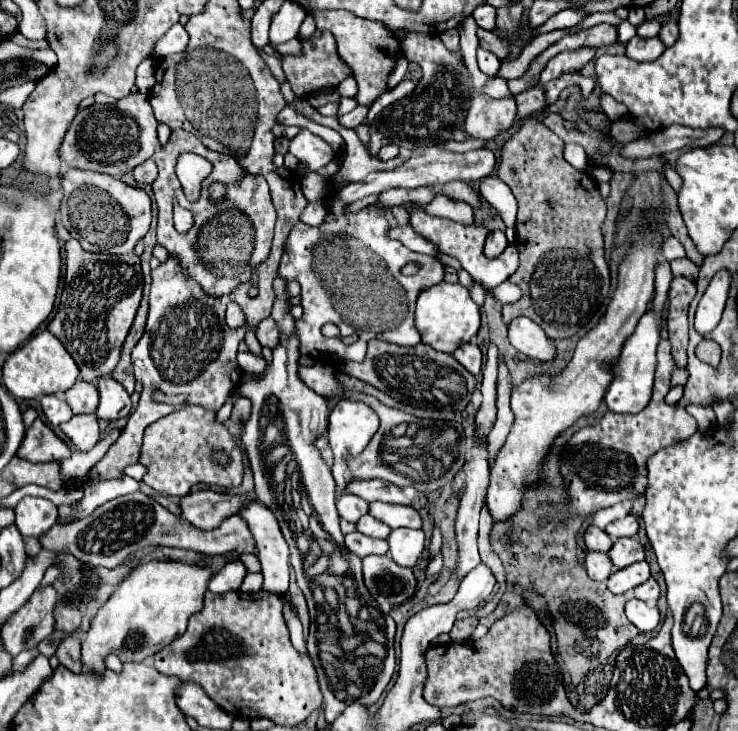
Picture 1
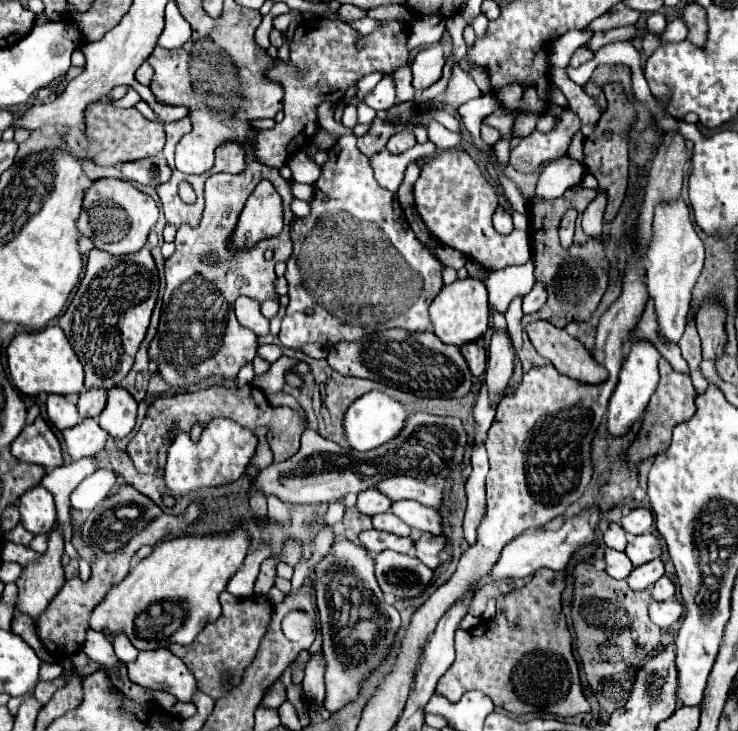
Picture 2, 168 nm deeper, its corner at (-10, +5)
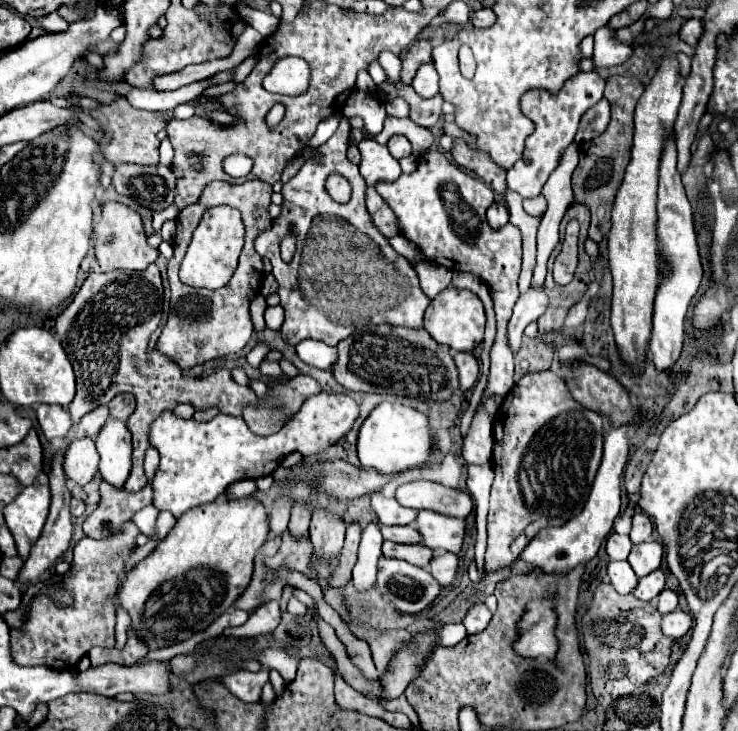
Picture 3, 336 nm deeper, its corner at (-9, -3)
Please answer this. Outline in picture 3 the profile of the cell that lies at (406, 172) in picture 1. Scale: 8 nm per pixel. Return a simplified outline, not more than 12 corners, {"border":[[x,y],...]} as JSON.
{"border":[[402,98],[386,103],[392,117],[408,118],[409,106]]}

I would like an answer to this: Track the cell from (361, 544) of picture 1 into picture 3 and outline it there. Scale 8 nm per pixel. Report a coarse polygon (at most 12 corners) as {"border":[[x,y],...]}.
{"border":[[383,541],[383,555],[427,567],[433,551],[423,543]]}

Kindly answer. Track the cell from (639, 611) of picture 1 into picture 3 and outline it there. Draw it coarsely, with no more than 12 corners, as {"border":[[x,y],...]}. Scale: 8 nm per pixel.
{"border":[[681,609],[663,617],[663,633],[681,639],[693,617]]}

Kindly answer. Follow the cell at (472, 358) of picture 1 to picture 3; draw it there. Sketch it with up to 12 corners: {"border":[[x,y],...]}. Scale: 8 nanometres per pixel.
{"border":[[457,353],[459,391],[465,393],[479,379],[473,353]]}

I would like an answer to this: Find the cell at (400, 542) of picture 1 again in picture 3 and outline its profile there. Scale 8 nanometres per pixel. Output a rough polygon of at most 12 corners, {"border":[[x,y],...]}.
{"border":[[437,553],[427,569],[443,587],[453,583],[459,559]]}

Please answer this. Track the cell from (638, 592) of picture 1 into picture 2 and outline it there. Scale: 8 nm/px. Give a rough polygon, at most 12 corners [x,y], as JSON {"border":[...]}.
{"border":[[664,575],[652,585],[652,597],[666,601],[674,595],[672,581]]}

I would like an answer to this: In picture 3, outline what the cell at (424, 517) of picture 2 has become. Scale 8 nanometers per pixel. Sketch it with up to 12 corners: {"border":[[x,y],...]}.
{"border":[[419,511],[415,525],[433,551],[461,551],[465,519]]}

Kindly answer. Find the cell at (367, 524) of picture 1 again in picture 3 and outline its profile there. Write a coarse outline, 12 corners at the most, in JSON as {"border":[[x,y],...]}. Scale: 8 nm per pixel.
{"border":[[381,525],[383,539],[393,543],[421,543],[413,525]]}

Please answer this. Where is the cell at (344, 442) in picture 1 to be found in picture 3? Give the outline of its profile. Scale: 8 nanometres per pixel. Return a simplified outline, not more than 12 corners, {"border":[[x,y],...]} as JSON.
{"border":[[383,401],[359,431],[365,469],[425,467],[435,437],[425,413]]}

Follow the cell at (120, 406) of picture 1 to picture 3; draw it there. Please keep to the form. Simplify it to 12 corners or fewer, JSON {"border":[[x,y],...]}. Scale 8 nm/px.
{"border":[[109,419],[95,439],[99,473],[121,489],[131,471],[131,435]]}

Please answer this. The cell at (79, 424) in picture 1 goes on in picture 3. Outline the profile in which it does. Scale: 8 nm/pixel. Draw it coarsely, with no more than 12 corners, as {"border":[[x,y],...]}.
{"border":[[93,439],[71,441],[65,475],[87,485],[97,475]]}

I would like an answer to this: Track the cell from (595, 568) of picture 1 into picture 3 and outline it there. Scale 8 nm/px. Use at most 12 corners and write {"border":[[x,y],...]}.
{"border":[[611,561],[607,575],[615,591],[633,593],[639,577],[629,561]]}

